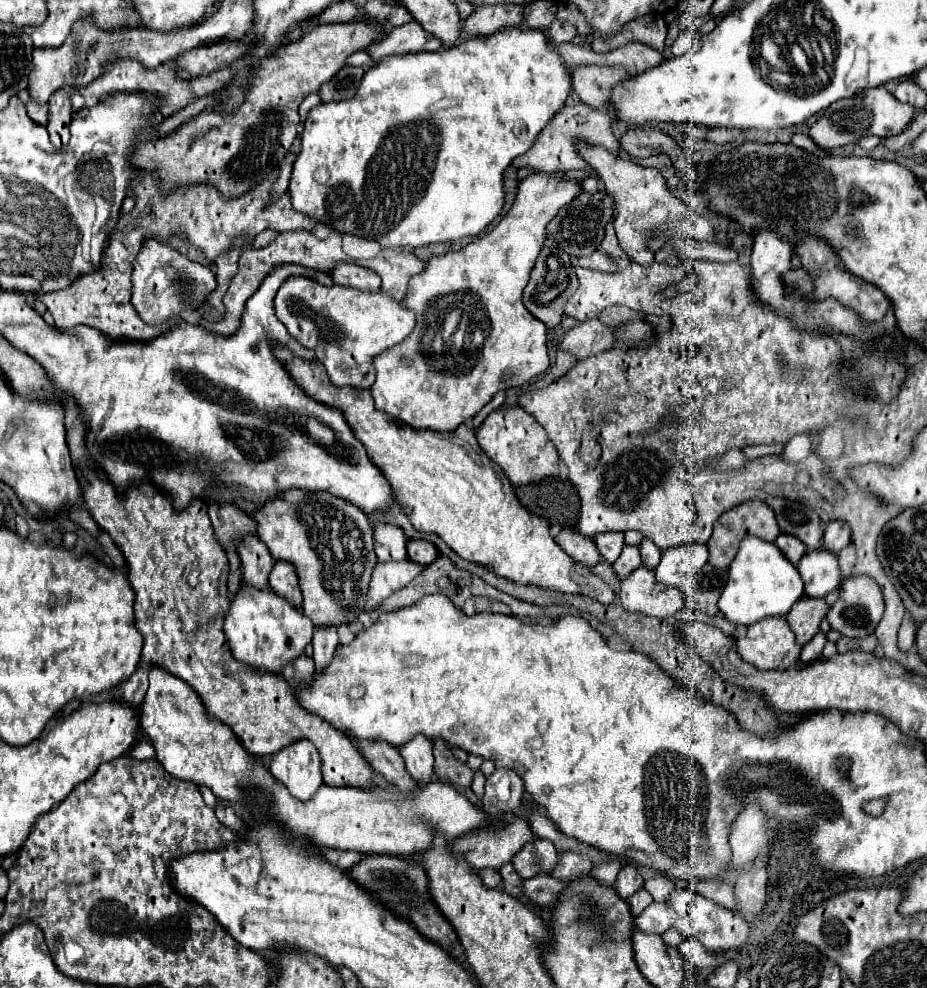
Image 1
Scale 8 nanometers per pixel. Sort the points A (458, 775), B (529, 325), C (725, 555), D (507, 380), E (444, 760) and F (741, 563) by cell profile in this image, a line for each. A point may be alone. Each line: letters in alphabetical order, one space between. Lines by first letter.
A E
B D
C
F

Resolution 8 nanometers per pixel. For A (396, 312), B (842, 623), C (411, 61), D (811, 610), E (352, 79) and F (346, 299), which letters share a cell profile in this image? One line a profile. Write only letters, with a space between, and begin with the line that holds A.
A F
B
C
D
E

